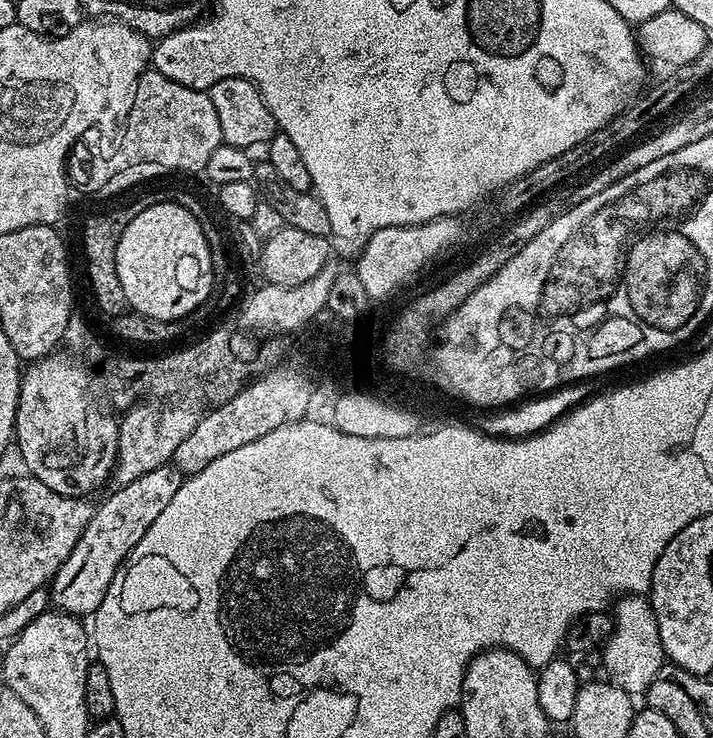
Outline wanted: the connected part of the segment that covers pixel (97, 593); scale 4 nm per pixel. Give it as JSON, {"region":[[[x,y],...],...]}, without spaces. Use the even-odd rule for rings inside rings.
{"region":[[[167,463],[158,470],[150,470],[150,474],[142,474],[142,478],[134,482],[117,487],[117,492],[101,508],[93,511],[86,530],[82,530],[74,550],[70,550],[70,558],[66,558],[51,577],[51,603],[69,616],[91,617],[98,610],[102,598],[106,598],[110,582],[123,569],[134,546],[138,546],[142,534],[146,534],[154,518],[170,506],[170,498],[178,494],[184,482],[180,469]]]}

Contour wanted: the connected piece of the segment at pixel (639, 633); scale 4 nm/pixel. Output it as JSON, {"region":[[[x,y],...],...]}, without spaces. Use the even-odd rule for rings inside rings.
{"region":[[[629,594],[621,596],[615,601],[614,609],[611,613],[612,633],[609,634],[606,643],[603,645],[604,652],[604,672],[611,683],[616,684],[622,690],[626,690],[626,694],[633,698],[643,697],[647,693],[650,682],[654,682],[654,678],[658,674],[658,670],[666,663],[664,655],[664,647],[662,646],[662,638],[658,634],[658,622],[656,615],[652,609],[651,603],[643,595]]]}

